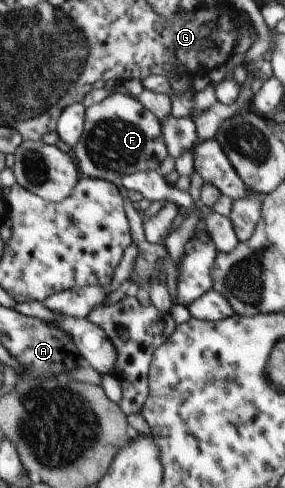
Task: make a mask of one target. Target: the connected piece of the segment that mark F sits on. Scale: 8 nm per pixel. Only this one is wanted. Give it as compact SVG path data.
M122 88L85 110L84 131L73 149L81 176L107 180L117 187L123 186L123 176L156 171L169 155L159 118Z

